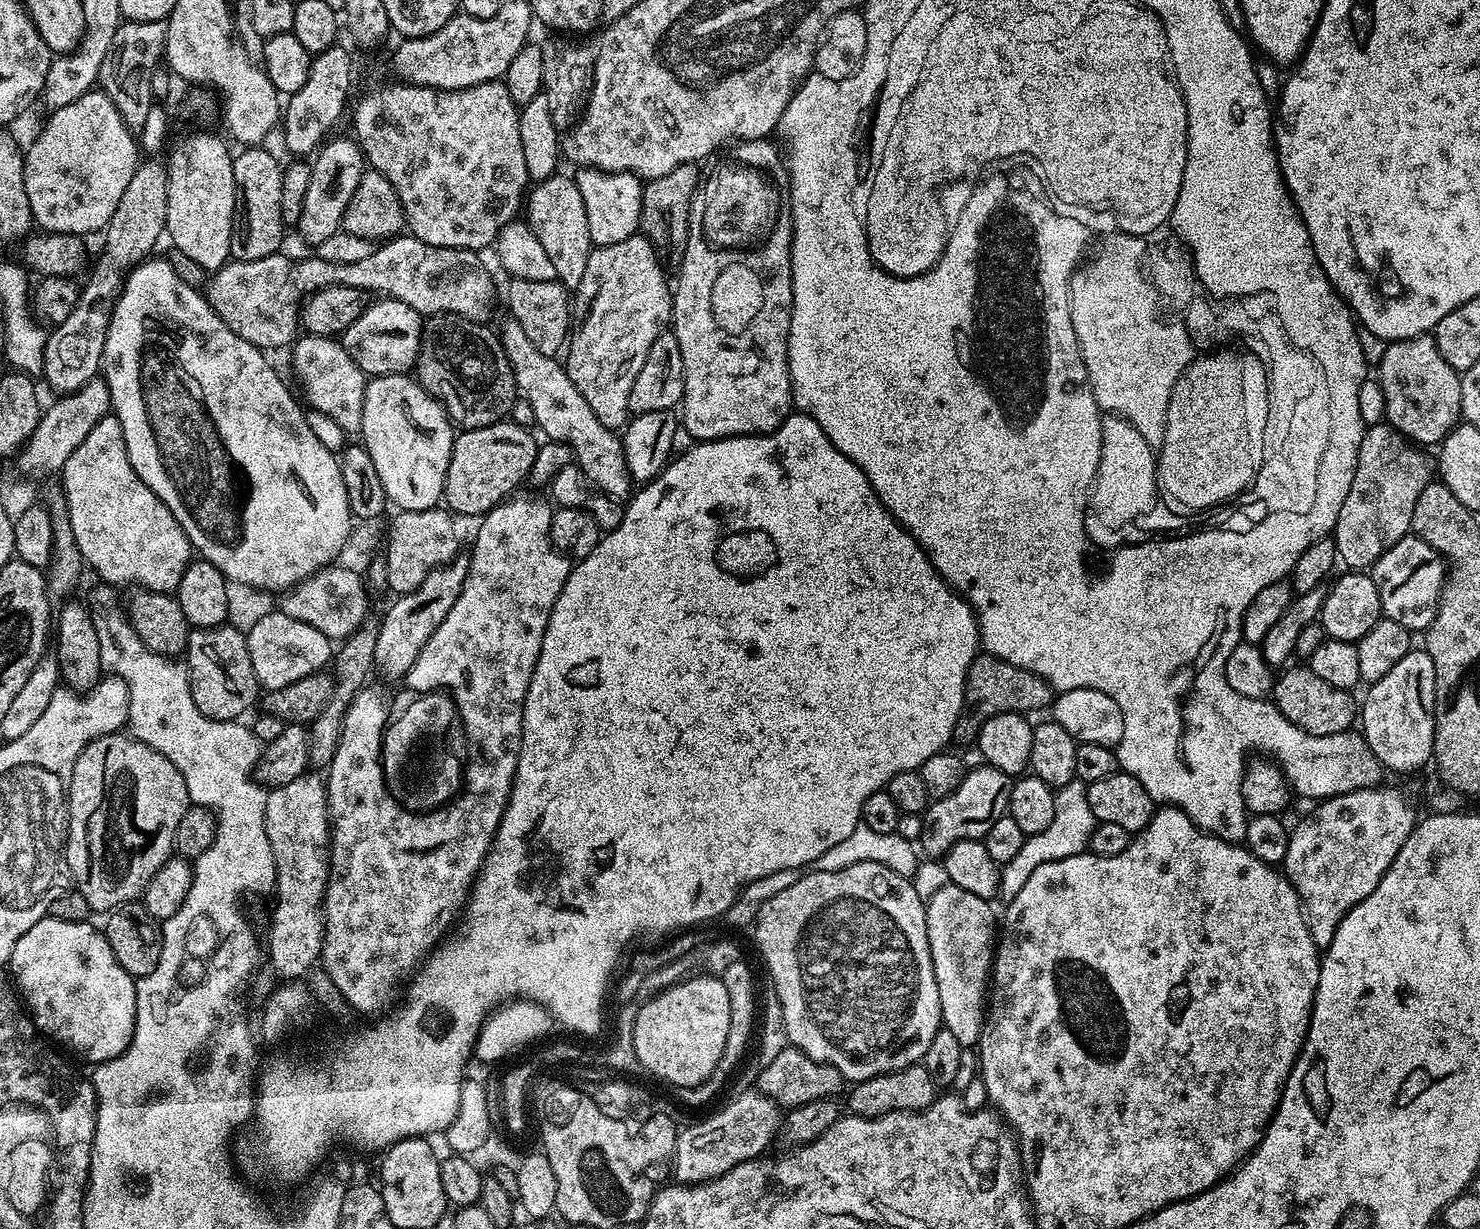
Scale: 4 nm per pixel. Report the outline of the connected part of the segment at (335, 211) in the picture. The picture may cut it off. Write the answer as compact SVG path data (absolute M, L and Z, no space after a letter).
M348 138L348 140L334 140L332 142L330 140L328 143L325 143L319 149L315 159L311 161L310 167L312 170L311 182L306 190L304 205L300 211L298 231L304 235L306 243L312 244L312 246L318 246L322 242L326 242L326 238L330 238L335 232L341 231L346 210L350 206L354 194L360 189L360 183L366 171L366 161L364 159L364 153L360 150L360 145L356 143L355 139Z

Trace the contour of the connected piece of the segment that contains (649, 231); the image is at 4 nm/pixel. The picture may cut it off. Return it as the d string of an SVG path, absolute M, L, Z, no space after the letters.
M695 163L683 164L670 174L662 174L662 178L654 178L644 184L644 197L642 198L642 214L640 215L639 231L648 235L656 251L665 261L679 262L684 258L686 242L690 235L688 223L693 223L694 208L692 212L692 199L697 199L702 188L702 172Z

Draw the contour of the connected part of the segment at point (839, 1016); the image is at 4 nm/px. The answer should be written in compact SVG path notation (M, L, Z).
M858 862L854 866L846 866L842 870L830 872L810 870L804 875L796 880L794 886L782 890L782 894L774 894L770 902L761 906L754 921L755 947L766 958L766 966L775 973L780 995L784 999L788 1044L802 1050L810 1058L814 1058L814 1062L834 1066L848 1082L869 1080L899 1068L908 1068L912 1064L921 1063L926 1050L930 1050L930 1042L934 1042L934 1034L938 1034L938 1030L942 1027L942 1006L939 1004L938 982L935 981L931 946L927 941L926 902L918 896L913 881L907 876L894 874L894 870L878 862Z

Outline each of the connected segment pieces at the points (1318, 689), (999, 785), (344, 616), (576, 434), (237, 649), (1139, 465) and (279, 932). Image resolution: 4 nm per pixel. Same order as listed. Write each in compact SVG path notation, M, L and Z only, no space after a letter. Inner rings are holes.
M1307 666L1291 668L1279 673L1278 679L1272 685L1271 694L1276 708L1286 714L1290 722L1315 736L1333 736L1339 732L1347 732L1357 723L1358 704L1357 701L1356 704L1352 701L1353 693L1349 689L1322 682L1322 678L1318 678L1318 674L1314 674Z
M980 768L965 771L958 790L948 796L941 796L929 803L927 812L923 813L924 829L918 841L919 847L929 852L932 858L943 857L952 847L963 840L983 840L984 835L1006 815L1013 777L997 768ZM924 847L924 848L923 848Z
M336 567L321 569L303 584L297 584L295 588L283 593L279 597L278 608L290 618L298 618L298 622L314 626L314 630L326 634L329 640L343 642L360 631L367 621L364 619L368 616L368 592L364 589L365 581L362 576L360 581L358 573Z
M505 320L498 328L498 335L514 370L516 391L528 400L530 410L534 412L535 427L544 431L549 441L568 444L574 451L575 463L601 492L617 498L627 497L633 491L634 481L624 457L623 439L598 422L598 414L590 410L590 402L586 402L586 398L578 394L578 386L570 382L567 367L557 357L542 354L542 350L526 338L526 330L522 330L516 320Z
M221 626L218 628L198 628L189 631L188 646L186 649L186 667L188 670L188 681L192 683L192 697L194 706L203 716L211 720L235 720L239 721L240 716L252 703L257 703L262 689L258 678L254 674L254 662L250 662L250 650L248 649L248 637L243 631L236 628Z
M1108 414L1100 421L1102 426L1102 458L1098 462L1096 480L1088 493L1088 509L1084 515L1084 529L1089 541L1100 548L1117 550L1129 543L1128 531L1139 516L1144 516L1158 500L1158 481L1155 475L1157 453L1149 446L1138 429L1125 416Z
M314 772L299 776L298 779L287 783L286 786L271 789L268 792L266 806L266 830L267 837L270 838L271 849L274 850L274 858L276 859L276 887L274 889L274 897L276 896L276 909L272 912L272 929L268 932L268 940L266 936L266 960L272 963L272 968L281 976L280 980L284 982L296 982L311 970L317 967L320 951L324 945L324 895L328 889L328 876L332 873L332 849L331 849L331 816L328 815L328 791L325 779Z

